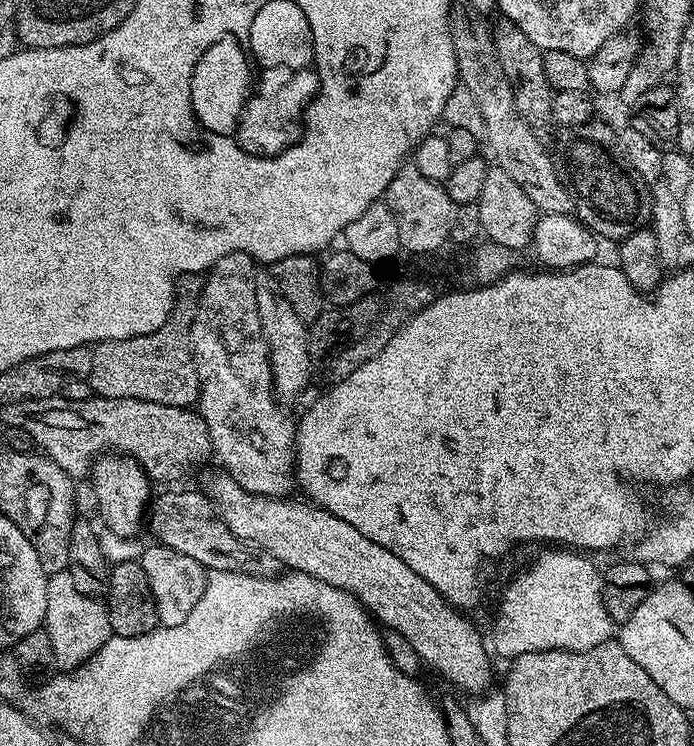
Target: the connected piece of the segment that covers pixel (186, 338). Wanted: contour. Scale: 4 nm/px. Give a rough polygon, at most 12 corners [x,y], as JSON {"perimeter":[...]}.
{"perimeter":[[180,277],[150,334],[92,348],[93,393],[192,408],[190,318],[205,277]]}

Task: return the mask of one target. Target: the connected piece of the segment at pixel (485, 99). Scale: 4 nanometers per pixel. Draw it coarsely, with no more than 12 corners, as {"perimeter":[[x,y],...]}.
{"perimeter":[[453,7],[459,83],[495,163],[537,213],[571,213],[549,149],[514,106],[489,21]]}

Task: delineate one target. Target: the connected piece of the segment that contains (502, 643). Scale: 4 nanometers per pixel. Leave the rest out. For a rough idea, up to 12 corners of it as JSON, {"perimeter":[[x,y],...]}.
{"perimeter":[[546,553],[500,600],[505,661],[613,639],[601,569]]}

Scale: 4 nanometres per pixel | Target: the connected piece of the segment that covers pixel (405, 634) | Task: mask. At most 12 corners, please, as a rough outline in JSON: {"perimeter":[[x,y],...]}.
{"perimeter":[[232,476],[206,492],[238,538],[351,592],[454,687],[491,685],[485,637],[350,522]]}

